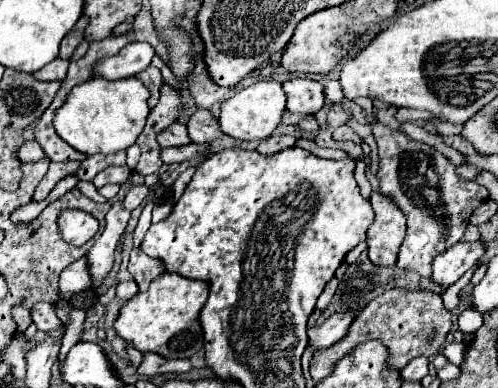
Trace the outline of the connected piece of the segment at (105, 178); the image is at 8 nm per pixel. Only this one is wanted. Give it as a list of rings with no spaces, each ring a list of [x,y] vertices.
[[[107,166],[95,176],[93,184],[95,188],[101,188],[105,184],[123,184],[129,178],[129,174],[131,174],[129,166]]]

